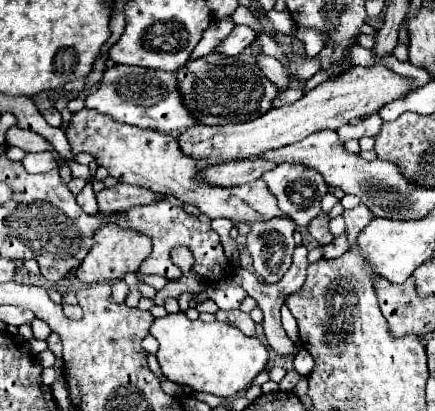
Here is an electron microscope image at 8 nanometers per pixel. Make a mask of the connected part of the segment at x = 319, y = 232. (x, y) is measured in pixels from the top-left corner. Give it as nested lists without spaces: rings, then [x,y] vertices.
[[[320,212],[310,224],[308,224],[308,232],[312,234],[312,238],[320,244],[320,246],[326,246],[328,242],[332,242],[332,232],[330,232],[330,228],[328,228],[328,222],[330,222],[330,218],[328,218],[328,214],[326,212]]]

